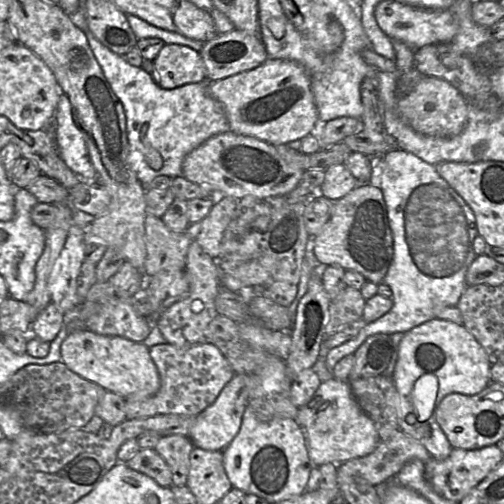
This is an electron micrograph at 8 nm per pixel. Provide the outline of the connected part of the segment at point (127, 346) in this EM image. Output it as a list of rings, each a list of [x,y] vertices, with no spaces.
[[[89,330],[71,331],[61,344],[61,362],[84,379],[127,400],[151,397],[161,384],[149,348],[123,337],[100,335]]]

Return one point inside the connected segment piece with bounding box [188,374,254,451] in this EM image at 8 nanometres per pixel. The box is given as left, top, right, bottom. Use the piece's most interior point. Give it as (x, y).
(213, 429)

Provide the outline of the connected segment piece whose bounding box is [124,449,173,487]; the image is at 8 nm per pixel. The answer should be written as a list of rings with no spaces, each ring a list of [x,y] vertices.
[[[140,449],[124,464],[132,470],[149,476],[162,487],[173,486],[171,470],[155,449]]]

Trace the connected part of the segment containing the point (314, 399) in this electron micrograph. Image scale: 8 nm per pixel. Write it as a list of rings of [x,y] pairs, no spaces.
[[[336,378],[320,383],[309,401],[298,408],[295,421],[304,432],[308,456],[315,467],[363,457],[380,441],[374,423],[360,408],[348,382]]]

